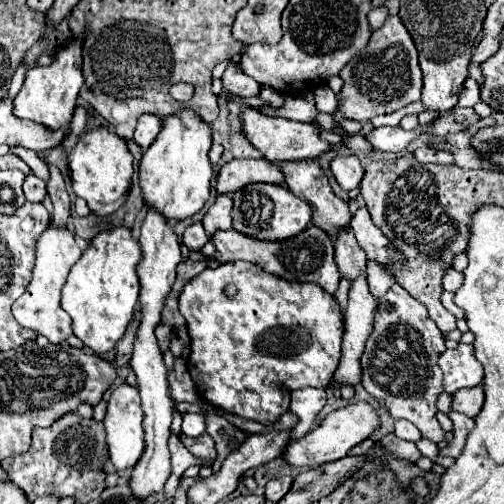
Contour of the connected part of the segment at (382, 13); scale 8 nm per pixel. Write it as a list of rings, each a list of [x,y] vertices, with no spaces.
[[[381,6],[381,8],[373,8],[373,10],[369,12],[369,16],[367,16],[367,20],[369,20],[369,28],[371,28],[371,32],[375,32],[375,30],[379,30],[379,28],[383,26],[383,22],[385,22],[385,18],[387,18],[387,8],[385,8],[385,6]]]

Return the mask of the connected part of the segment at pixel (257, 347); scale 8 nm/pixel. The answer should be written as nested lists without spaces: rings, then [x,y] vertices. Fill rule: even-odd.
[[[227,262],[217,268],[203,270],[187,284],[179,298],[179,312],[187,322],[191,338],[189,372],[197,394],[223,412],[271,426],[289,410],[289,392],[307,386],[325,388],[339,366],[341,336],[345,328],[343,316],[337,300],[331,294],[325,294],[317,284],[287,282],[249,262]],[[229,284],[237,288],[233,298],[225,296],[225,286]],[[279,384],[285,384],[289,390],[281,390]]]

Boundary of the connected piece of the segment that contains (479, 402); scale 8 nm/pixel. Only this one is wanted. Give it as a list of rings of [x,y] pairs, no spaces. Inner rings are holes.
[[[473,386],[473,388],[461,388],[453,394],[453,402],[451,402],[451,408],[469,416],[469,418],[475,418],[477,412],[481,410],[483,406],[483,400],[485,400],[485,394],[483,394],[483,386]]]

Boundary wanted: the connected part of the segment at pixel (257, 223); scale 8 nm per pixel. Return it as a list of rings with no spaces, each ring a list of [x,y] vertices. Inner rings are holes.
[[[249,184],[237,192],[233,192],[233,228],[249,238],[281,242],[297,236],[311,224],[311,210],[305,202],[301,202],[295,194],[291,194],[285,186],[269,186],[269,184]],[[271,200],[271,206],[267,204]]]

